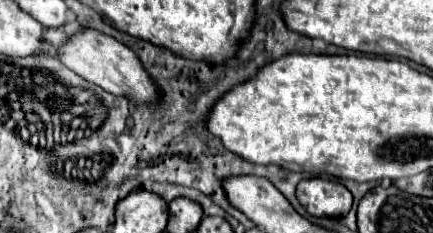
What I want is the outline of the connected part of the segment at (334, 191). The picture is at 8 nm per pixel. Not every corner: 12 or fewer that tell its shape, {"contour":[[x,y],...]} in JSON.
{"contour":[[324,178],[302,180],[298,202],[312,216],[346,216],[352,194]]}

